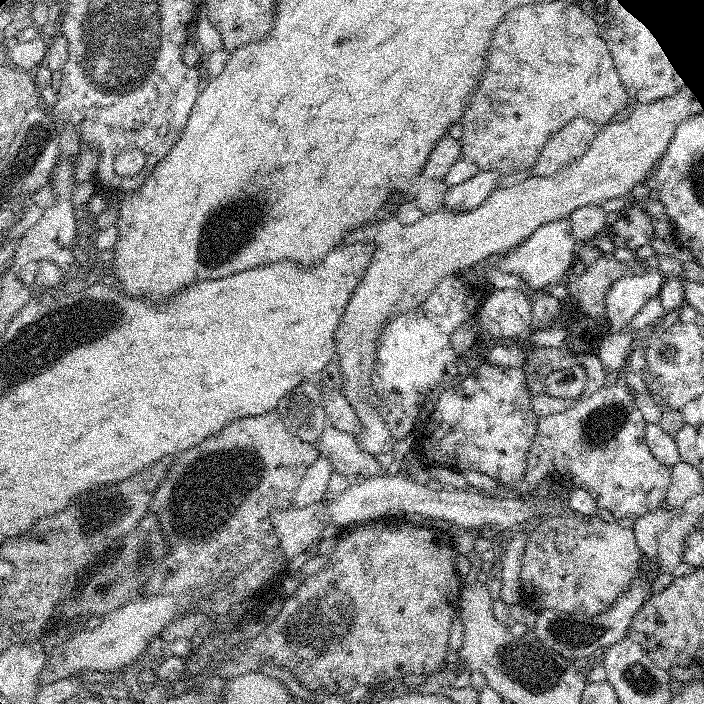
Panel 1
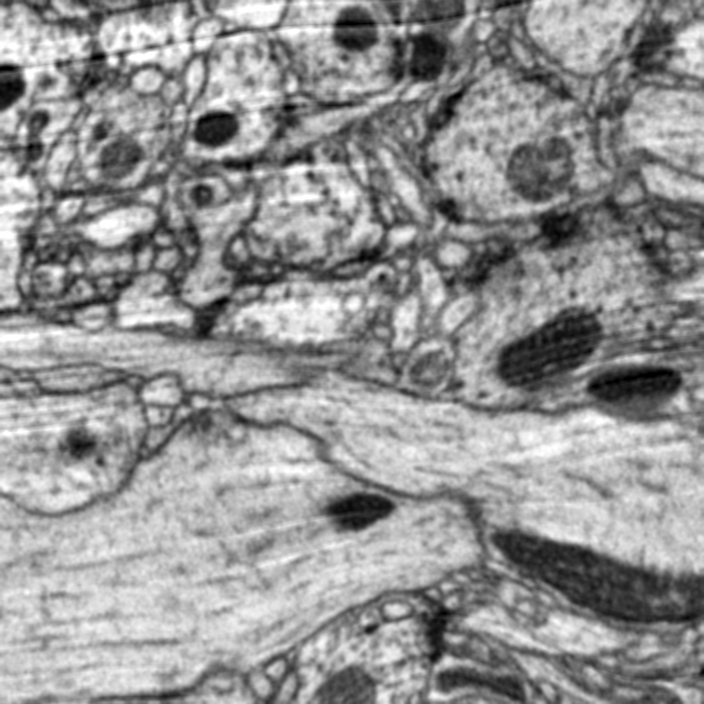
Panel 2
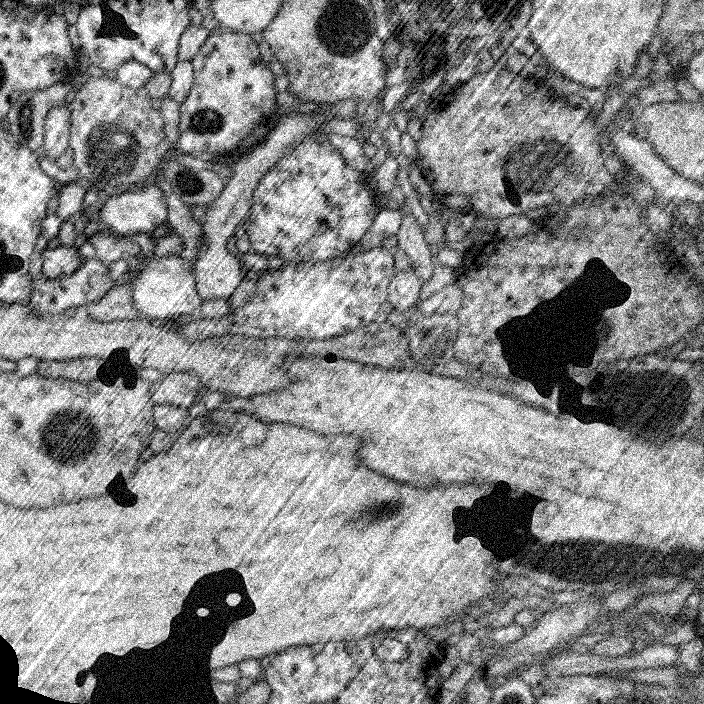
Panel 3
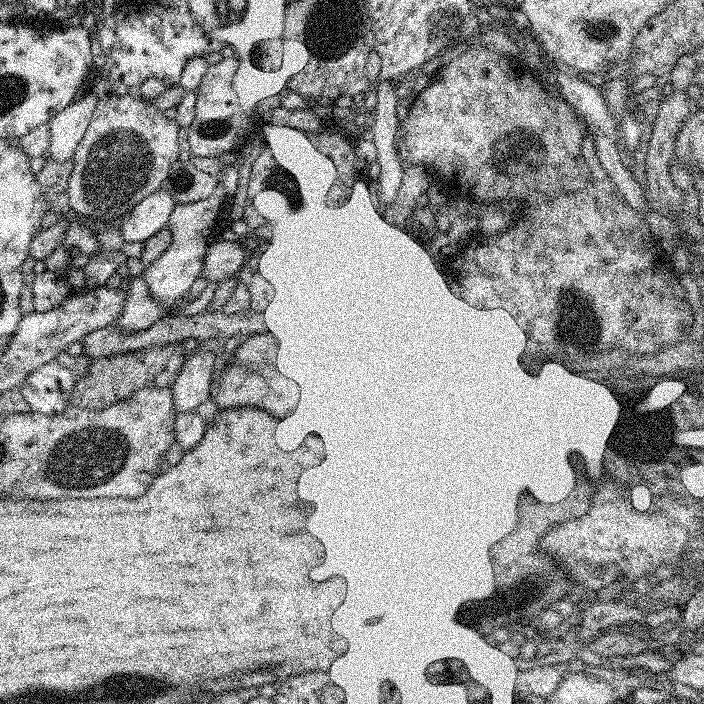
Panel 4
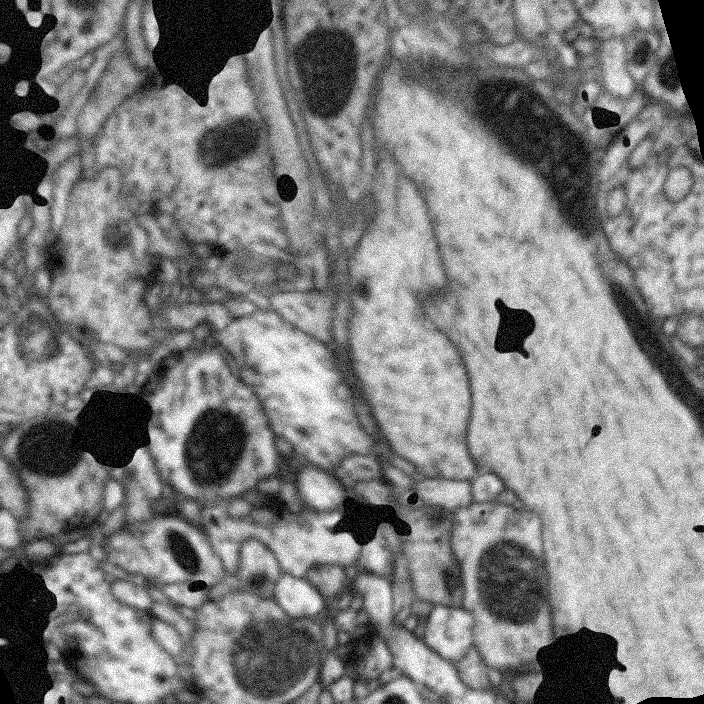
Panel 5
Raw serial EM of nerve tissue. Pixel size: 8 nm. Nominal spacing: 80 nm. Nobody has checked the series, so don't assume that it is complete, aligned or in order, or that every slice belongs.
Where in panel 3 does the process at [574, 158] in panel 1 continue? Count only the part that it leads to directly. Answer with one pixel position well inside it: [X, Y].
[85, 369]

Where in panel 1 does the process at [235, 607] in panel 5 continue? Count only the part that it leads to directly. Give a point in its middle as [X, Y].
[685, 361]

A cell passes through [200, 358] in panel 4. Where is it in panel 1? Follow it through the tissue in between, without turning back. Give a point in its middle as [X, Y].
[465, 196]

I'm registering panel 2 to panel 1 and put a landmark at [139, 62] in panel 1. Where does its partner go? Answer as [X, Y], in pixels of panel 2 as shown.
[332, 694]

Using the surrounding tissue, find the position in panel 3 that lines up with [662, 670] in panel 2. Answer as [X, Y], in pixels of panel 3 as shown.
[655, 625]

